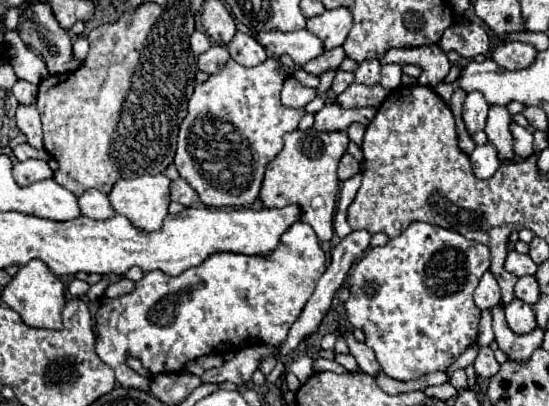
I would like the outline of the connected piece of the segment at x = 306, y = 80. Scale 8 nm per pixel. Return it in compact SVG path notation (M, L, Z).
M299 68L299 70L295 70L293 72L293 78L297 78L303 86L309 86L309 88L317 88L319 86L319 78L317 76L311 76L311 74L307 74L303 68Z

